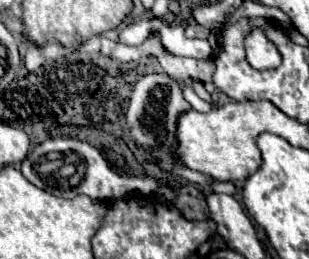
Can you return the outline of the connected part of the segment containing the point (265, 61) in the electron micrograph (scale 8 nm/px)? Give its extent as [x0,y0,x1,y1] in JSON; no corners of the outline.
[244,27,282,71]

